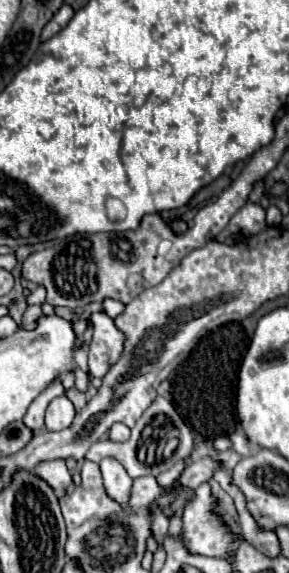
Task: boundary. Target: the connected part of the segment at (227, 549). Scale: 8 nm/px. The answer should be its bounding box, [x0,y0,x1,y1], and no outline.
[182,483,242,557]

